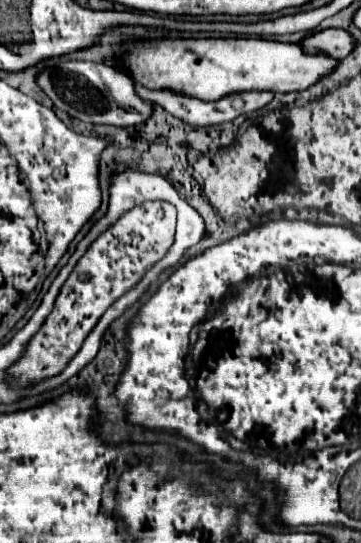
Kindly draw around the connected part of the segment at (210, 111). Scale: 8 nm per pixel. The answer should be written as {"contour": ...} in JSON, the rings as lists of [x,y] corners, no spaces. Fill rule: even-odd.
{"contour":[[[139,83],[135,85],[135,89],[137,89],[137,95],[141,95],[141,99],[157,103],[165,111],[175,115],[177,119],[181,119],[185,123],[191,123],[191,125],[201,125],[201,127],[233,121],[235,117],[239,117],[243,113],[253,113],[261,107],[265,107],[273,99],[273,93],[269,93],[269,91],[241,91],[241,93],[229,93],[227,97],[221,97],[221,101],[199,101],[199,99],[193,99],[193,97],[187,97],[187,95],[181,95],[181,93],[175,93],[175,91],[169,91],[169,89],[151,91],[151,89],[145,89]]]}

